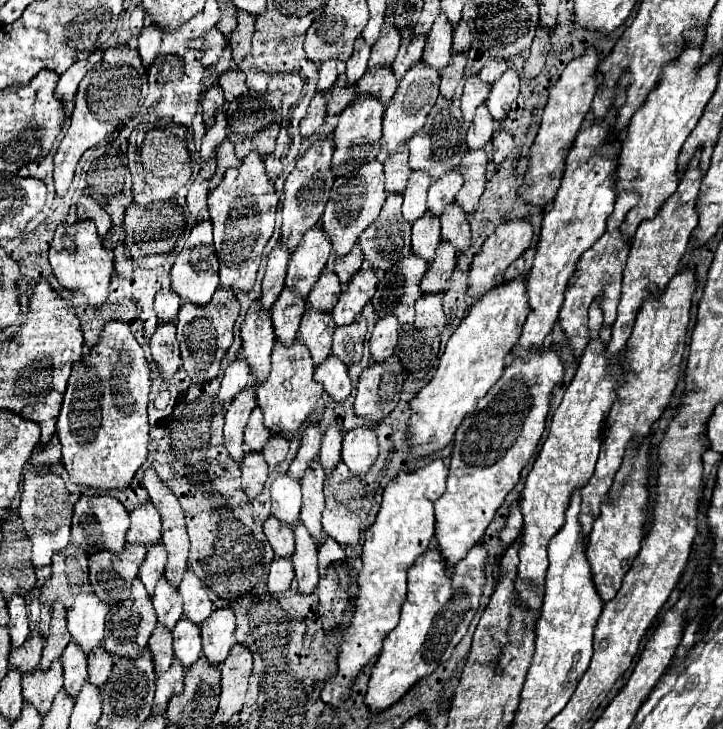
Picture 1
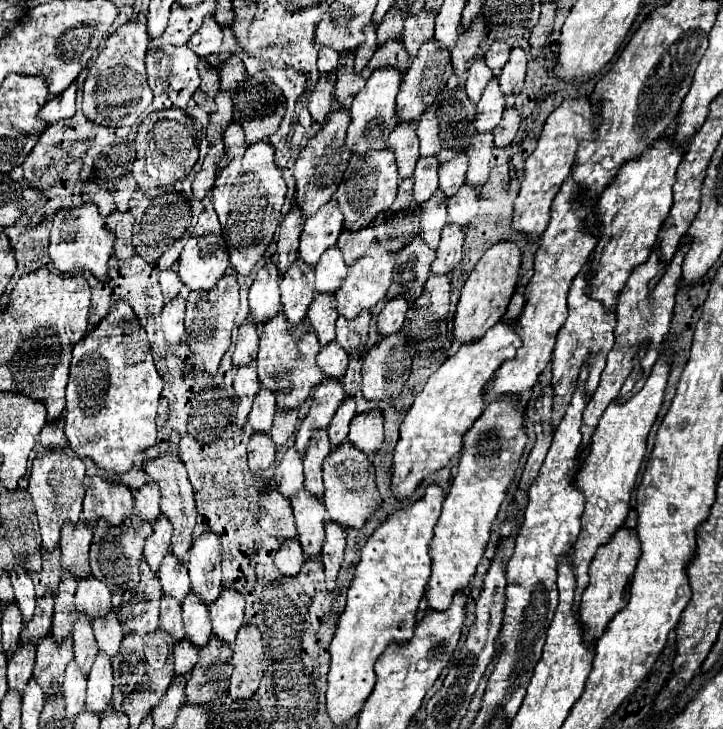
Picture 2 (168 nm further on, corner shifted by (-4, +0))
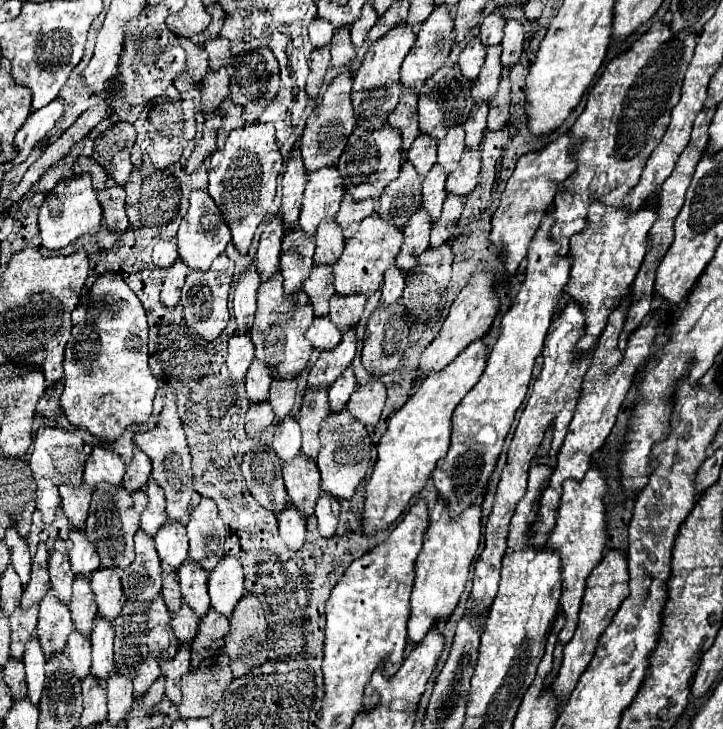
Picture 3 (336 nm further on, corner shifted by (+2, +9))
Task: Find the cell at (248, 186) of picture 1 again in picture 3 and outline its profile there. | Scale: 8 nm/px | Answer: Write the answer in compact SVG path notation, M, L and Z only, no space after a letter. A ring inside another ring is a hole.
M246 124L230 132L224 148L210 158L208 194L216 202L232 232L232 244L240 254L246 254L256 228L264 222L276 196L276 178L282 170L282 156L276 146L272 124Z

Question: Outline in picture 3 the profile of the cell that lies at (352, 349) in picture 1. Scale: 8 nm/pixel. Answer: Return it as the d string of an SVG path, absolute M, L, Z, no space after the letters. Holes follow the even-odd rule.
M360 294L354 296L332 296L330 298L330 314L328 318L334 322L334 326L340 332L348 332L350 328L356 328L362 310L364 310L366 298Z

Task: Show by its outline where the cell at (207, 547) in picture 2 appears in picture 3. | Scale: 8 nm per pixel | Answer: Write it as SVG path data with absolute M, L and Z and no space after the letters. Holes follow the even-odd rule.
M204 498L192 508L186 530L190 538L190 560L200 564L206 572L212 572L218 558L222 560L224 556L224 522L214 500Z

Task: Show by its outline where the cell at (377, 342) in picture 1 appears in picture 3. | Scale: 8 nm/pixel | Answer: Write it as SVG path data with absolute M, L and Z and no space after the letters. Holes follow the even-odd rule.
M390 266L384 274L384 284L382 284L382 306L392 306L400 300L404 290L404 274L396 268Z

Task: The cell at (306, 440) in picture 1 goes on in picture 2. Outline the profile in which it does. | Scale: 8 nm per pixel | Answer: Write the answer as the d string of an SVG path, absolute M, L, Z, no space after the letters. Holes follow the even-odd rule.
M324 377L322 383L314 389L312 395L312 407L306 415L306 419L300 423L300 429L296 433L296 449L300 453L306 451L306 445L316 429L326 429L330 419L334 417L338 405L344 401L344 385L340 379L328 379Z

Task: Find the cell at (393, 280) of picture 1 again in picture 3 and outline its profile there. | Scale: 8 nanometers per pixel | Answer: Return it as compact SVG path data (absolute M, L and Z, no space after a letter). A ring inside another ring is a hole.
M418 210L404 228L404 244L396 258L398 268L404 274L410 274L418 264L418 256L428 250L428 236L430 236L430 218L424 210Z

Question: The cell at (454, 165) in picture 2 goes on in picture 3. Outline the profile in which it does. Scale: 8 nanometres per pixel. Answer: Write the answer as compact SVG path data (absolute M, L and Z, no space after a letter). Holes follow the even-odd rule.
M462 126L450 128L446 138L442 142L438 142L438 164L442 166L442 170L446 174L456 170L464 150L466 150L466 146L464 146L464 130L462 130Z

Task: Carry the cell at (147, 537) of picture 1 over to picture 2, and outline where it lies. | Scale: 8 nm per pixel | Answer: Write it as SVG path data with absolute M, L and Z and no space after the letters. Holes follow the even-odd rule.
M148 481L142 489L134 495L134 509L132 509L132 527L140 527L142 523L154 523L160 515L160 489L154 481Z

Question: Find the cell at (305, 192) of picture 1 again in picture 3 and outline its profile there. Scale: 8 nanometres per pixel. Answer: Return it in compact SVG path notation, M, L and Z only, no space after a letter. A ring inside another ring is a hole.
M342 72L338 74L332 84L326 88L322 102L318 104L318 108L310 114L304 134L300 138L300 154L302 154L302 162L306 168L306 174L314 174L320 168L330 168L336 166L348 136L352 134L356 122L352 116L352 104L350 104L350 92L352 92L352 74L350 72Z

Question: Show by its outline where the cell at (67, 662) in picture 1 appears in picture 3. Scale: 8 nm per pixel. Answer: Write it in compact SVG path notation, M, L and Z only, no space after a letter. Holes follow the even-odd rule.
M82 578L74 580L72 586L72 600L68 604L72 612L72 622L80 634L86 638L92 634L94 618L96 618L96 606L94 606L94 596L90 590L90 582L82 582Z

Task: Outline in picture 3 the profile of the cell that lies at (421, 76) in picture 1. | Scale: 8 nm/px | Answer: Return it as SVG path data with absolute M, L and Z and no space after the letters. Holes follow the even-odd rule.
M434 10L420 26L416 42L402 62L402 88L420 88L444 64L452 48L452 26L454 18L446 10Z

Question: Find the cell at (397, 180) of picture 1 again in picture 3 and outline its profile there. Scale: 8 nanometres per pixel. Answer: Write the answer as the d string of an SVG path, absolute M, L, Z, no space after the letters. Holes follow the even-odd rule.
M404 90L398 106L388 116L388 124L402 132L402 152L408 152L414 138L418 136L416 100L418 100L416 90Z

